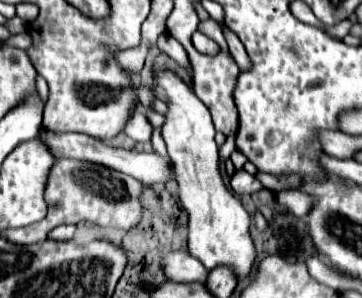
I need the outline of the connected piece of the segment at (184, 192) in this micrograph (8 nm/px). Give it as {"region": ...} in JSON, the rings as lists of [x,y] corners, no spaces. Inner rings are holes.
{"region":[[[160,71],[154,77],[158,89],[168,97],[168,115],[162,127],[162,137],[178,175],[180,203],[188,213],[188,251],[206,267],[206,271],[226,265],[238,279],[244,279],[250,275],[256,261],[256,247],[250,237],[250,215],[240,199],[224,185],[210,111],[174,73]]]}

